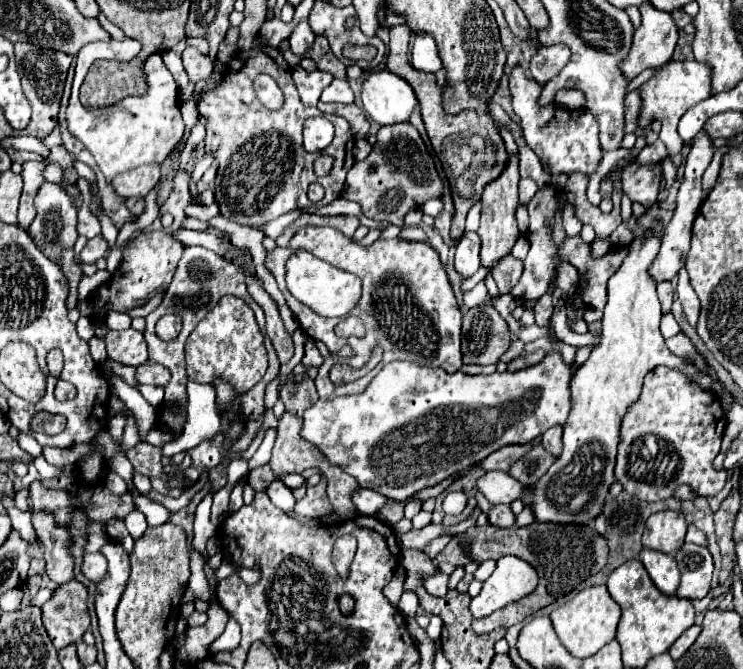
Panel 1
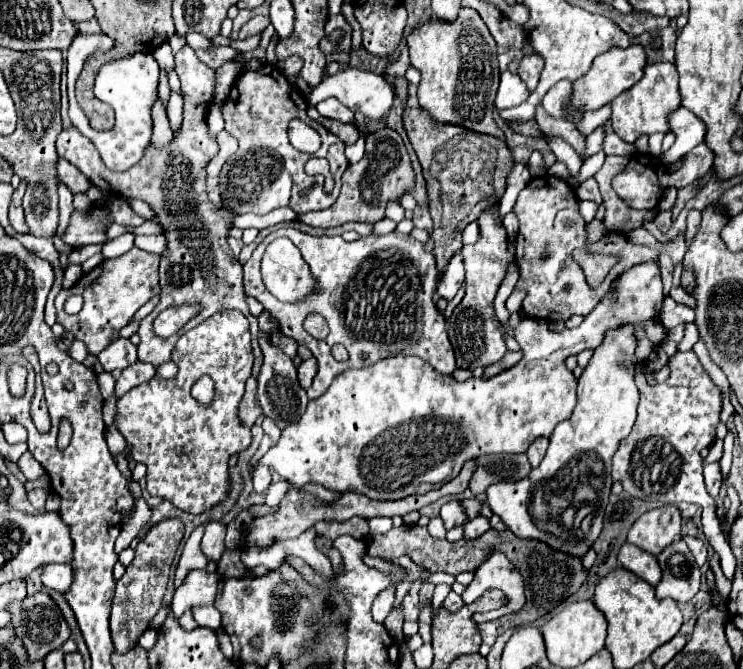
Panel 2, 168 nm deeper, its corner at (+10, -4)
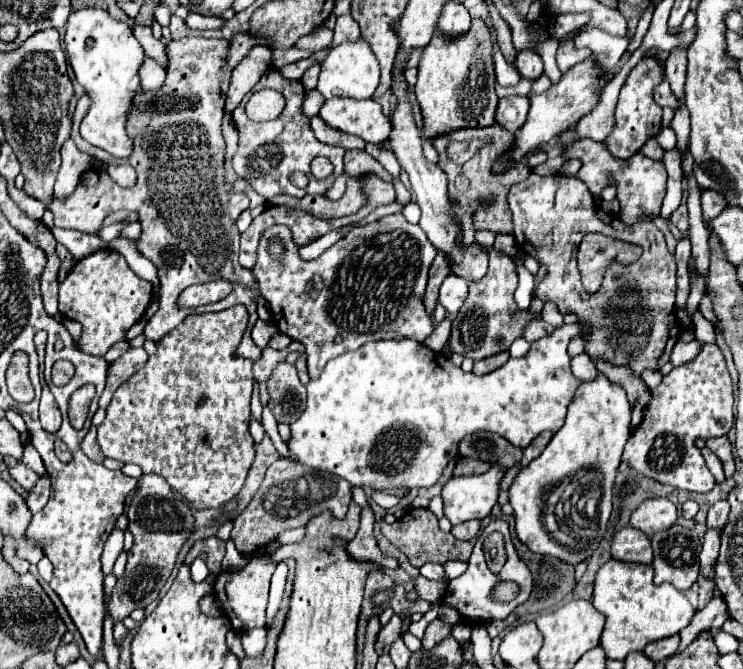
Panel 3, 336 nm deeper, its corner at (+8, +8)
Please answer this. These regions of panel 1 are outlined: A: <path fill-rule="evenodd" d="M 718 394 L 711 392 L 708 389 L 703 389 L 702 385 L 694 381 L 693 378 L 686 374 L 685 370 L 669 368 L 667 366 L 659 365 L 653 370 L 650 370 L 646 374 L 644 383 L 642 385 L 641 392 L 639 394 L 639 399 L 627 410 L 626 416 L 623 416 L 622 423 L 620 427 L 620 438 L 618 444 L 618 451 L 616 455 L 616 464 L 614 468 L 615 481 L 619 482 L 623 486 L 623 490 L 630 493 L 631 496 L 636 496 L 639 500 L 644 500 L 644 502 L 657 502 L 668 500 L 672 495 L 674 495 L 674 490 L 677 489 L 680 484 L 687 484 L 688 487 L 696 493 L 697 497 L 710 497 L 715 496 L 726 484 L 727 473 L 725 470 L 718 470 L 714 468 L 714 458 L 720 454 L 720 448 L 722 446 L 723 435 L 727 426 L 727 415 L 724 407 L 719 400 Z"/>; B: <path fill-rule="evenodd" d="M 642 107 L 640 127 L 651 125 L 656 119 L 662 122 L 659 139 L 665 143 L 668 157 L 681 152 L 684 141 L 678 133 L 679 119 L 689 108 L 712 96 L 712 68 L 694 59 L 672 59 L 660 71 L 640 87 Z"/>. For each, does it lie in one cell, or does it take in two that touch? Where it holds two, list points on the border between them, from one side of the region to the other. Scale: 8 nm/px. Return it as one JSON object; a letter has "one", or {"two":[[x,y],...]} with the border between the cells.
{"A":"one","B":"one"}

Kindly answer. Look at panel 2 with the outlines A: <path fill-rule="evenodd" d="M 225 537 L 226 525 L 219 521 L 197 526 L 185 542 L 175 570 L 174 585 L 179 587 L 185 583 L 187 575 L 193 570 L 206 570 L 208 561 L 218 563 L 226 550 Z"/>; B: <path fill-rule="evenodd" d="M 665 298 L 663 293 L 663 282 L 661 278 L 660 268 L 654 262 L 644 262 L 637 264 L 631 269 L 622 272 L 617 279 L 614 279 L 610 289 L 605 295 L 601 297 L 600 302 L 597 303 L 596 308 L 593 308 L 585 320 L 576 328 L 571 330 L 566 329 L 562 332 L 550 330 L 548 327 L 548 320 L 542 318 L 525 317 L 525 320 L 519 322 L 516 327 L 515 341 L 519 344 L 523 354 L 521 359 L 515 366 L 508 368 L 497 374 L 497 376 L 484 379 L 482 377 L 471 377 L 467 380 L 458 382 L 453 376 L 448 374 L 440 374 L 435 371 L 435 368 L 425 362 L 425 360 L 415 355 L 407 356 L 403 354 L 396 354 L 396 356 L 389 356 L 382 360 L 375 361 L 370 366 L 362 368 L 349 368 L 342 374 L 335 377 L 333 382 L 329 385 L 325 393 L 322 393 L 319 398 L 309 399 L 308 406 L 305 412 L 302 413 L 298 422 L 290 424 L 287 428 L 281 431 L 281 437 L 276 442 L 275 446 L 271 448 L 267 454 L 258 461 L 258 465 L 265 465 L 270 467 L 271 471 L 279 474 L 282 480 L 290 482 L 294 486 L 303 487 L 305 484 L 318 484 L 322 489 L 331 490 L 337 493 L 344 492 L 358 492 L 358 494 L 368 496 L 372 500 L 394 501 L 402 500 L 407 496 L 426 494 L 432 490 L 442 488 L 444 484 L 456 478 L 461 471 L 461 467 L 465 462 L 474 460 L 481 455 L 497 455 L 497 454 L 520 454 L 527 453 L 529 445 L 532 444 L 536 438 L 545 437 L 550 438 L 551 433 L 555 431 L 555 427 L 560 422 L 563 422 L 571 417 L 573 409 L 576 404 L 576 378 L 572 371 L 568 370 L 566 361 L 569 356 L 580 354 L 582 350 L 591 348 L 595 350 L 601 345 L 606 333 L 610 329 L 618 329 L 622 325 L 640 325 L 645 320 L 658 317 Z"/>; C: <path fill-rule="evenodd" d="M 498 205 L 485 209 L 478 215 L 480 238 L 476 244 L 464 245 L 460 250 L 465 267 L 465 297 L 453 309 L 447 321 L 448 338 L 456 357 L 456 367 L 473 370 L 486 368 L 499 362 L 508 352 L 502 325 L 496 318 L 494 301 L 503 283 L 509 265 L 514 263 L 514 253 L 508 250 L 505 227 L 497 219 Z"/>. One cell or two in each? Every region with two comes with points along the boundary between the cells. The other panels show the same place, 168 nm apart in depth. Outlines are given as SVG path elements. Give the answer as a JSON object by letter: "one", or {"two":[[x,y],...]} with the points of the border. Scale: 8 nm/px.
{"A":{"two":[[205,525],[199,549],[208,560]]},"B":"one","C":"one"}

